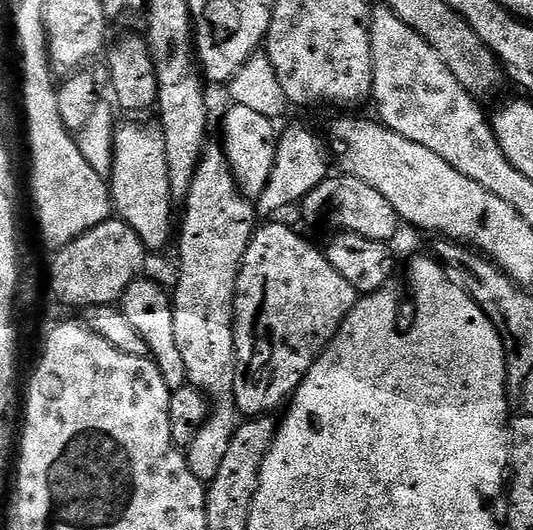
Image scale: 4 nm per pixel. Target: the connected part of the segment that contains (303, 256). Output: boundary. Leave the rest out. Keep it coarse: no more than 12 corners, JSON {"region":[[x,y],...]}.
{"region":[[272,220],[236,281],[244,416],[295,394],[358,295]]}

